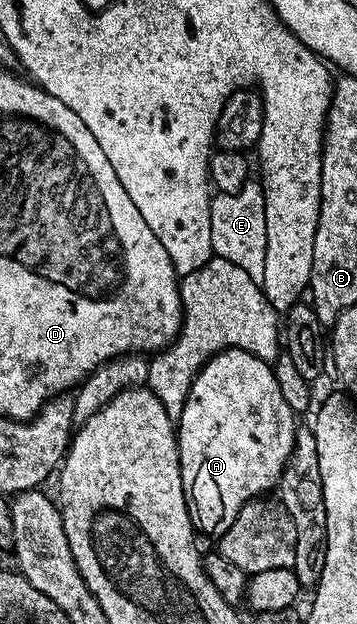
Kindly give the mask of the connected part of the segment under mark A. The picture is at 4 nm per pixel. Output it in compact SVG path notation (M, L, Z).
M229 348L208 359L189 389L189 397L177 420L179 468L191 524L200 536L225 534L239 510L250 499L263 497L278 488L279 478L293 453L297 415L281 397L275 368L248 351Z

